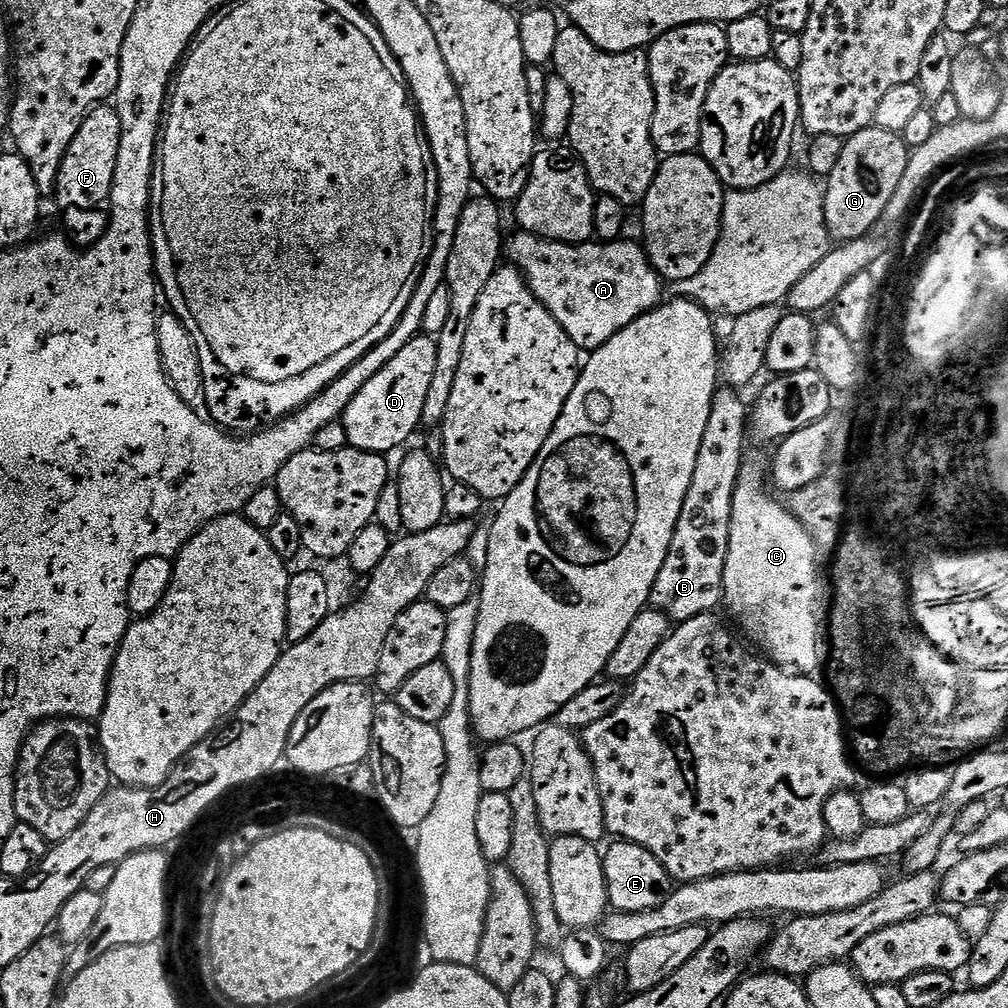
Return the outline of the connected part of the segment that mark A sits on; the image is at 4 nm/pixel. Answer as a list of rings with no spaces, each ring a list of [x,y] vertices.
[[[516,230],[506,240],[506,256],[513,265],[519,266],[528,287],[548,308],[549,314],[566,330],[566,334],[582,350],[601,348],[614,334],[626,330],[642,314],[646,314],[661,303],[665,285],[647,252],[639,243],[623,239],[611,242],[585,242],[583,244],[561,244],[559,240],[546,240],[532,232]]]

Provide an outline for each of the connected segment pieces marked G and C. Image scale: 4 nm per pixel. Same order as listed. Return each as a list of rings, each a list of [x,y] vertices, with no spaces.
[[[864,128],[845,139],[842,158],[838,158],[838,166],[834,166],[831,176],[827,177],[824,193],[824,214],[837,241],[863,240],[876,223],[883,221],[886,206],[890,198],[894,198],[898,182],[902,182],[902,174],[906,174],[909,155],[903,135],[885,128]]]
[[[745,459],[743,466],[738,474],[738,482],[734,490],[734,502],[732,503],[732,521],[730,522],[730,546],[726,554],[726,566],[724,567],[724,598],[723,603],[728,604],[728,608],[732,611],[732,616],[749,632],[750,635],[756,636],[756,640],[761,644],[761,649],[769,648],[766,652],[767,659],[773,664],[779,664],[780,667],[791,670],[796,674],[812,674],[815,668],[820,664],[820,632],[822,636],[822,620],[816,617],[816,607],[820,604],[820,584],[816,581],[816,569],[818,563],[815,560],[816,546],[812,540],[812,535],[804,524],[796,517],[791,509],[780,504],[764,489],[764,476],[766,480],[766,464],[760,460]]]

